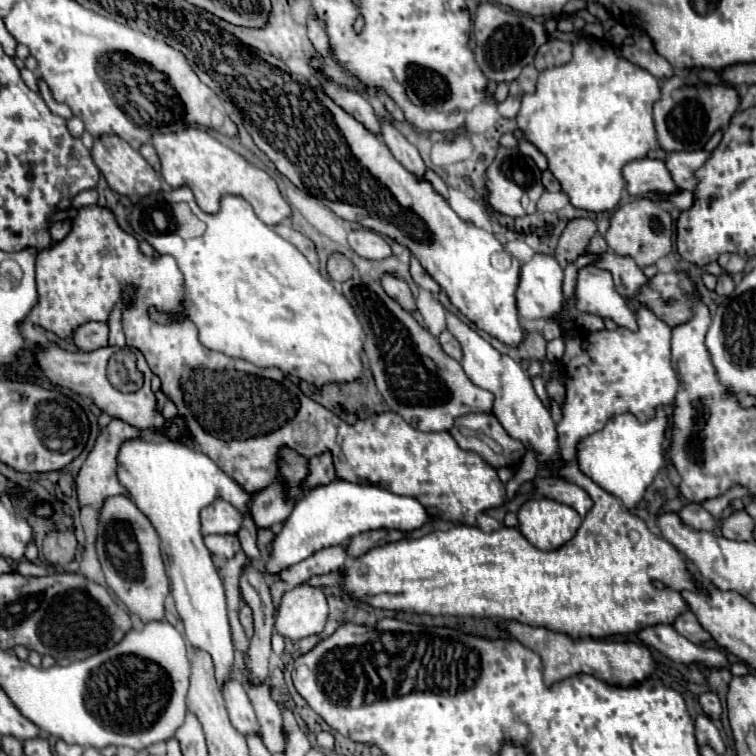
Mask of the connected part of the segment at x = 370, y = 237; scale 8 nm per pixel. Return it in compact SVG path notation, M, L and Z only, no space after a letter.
M364 228L352 230L348 234L348 244L358 256L368 260L382 260L392 254L386 240L374 230L364 230Z

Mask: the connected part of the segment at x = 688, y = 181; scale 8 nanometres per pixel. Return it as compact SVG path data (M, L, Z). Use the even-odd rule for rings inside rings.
M692 150L692 152L676 152L668 154L666 166L672 174L672 180L680 190L694 190L696 188L696 178L694 172L708 160L708 152L704 150Z

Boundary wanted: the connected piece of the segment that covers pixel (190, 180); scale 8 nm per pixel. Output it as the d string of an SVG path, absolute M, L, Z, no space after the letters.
M188 128L178 134L158 134L158 136L152 136L152 144L162 162L162 170L160 170L162 178L172 188L188 186L194 192L198 206L206 214L216 214L216 210L220 210L220 200L232 194L250 202L258 218L268 226L276 226L282 220L292 216L292 208L282 198L274 178L268 176L262 168L250 164L232 148L218 142L206 130Z

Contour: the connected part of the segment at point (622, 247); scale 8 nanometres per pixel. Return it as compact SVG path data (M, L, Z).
M640 198L616 208L610 228L606 232L606 244L616 254L628 254L640 268L654 264L658 258L666 256L672 250L672 218L650 198Z

